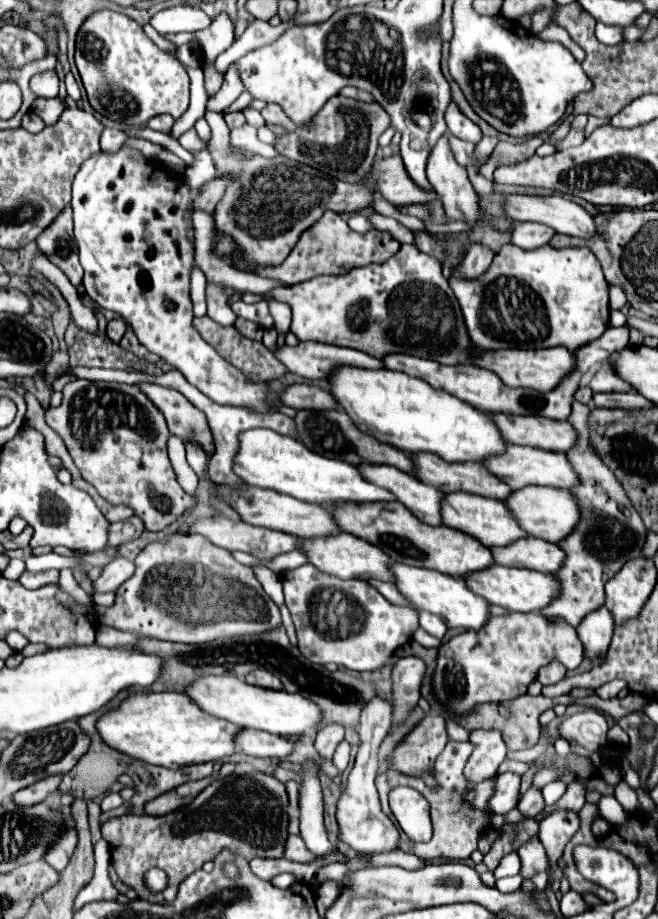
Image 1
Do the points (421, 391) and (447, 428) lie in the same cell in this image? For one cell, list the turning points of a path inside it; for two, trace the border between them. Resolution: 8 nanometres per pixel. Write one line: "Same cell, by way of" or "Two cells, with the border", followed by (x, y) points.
Same cell, by way of (433, 408)

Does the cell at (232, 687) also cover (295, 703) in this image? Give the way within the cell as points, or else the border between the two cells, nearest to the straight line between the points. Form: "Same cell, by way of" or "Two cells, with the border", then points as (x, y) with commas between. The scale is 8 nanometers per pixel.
Same cell, by way of (263, 708)

